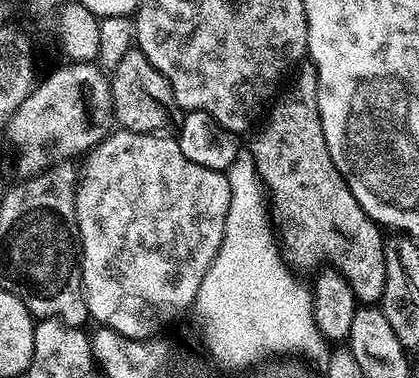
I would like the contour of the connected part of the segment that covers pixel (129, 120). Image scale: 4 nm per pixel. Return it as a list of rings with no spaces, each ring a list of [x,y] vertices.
[[[133,49],[124,54],[122,61],[118,61],[118,65],[111,72],[110,82],[112,84],[112,114],[115,122],[123,130],[137,131],[147,135],[164,133],[169,130],[168,126],[172,122],[173,126],[181,118],[182,108],[176,104],[176,98],[166,77],[162,77],[162,73],[158,73],[158,69],[150,65],[150,61],[140,50]]]

